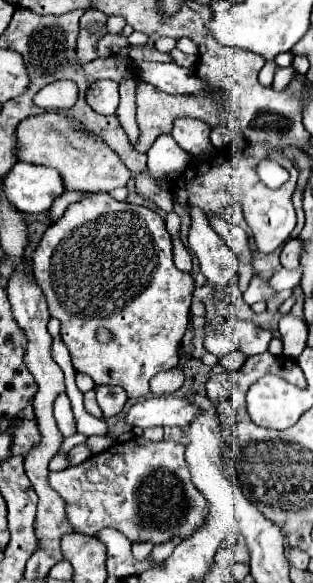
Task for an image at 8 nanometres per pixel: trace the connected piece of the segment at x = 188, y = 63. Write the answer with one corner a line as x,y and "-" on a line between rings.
177,48
171,52
171,56
175,58
175,62
177,62
179,66
185,66
185,68
195,68
197,62
199,62
199,56
187,56
187,54
183,54
183,52
177,50

